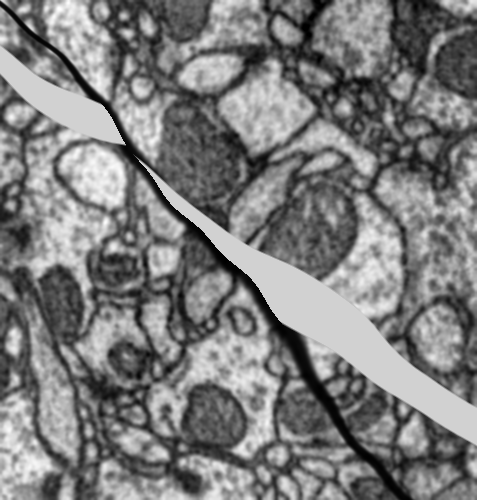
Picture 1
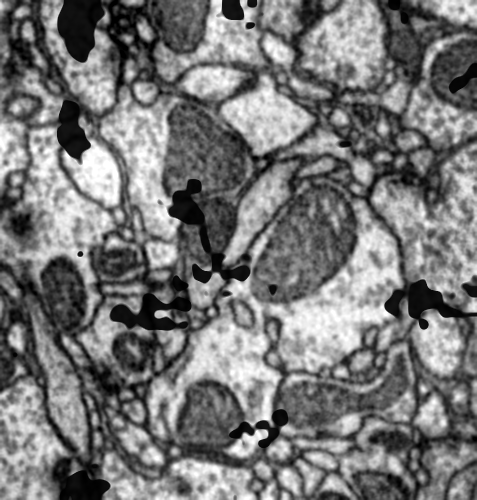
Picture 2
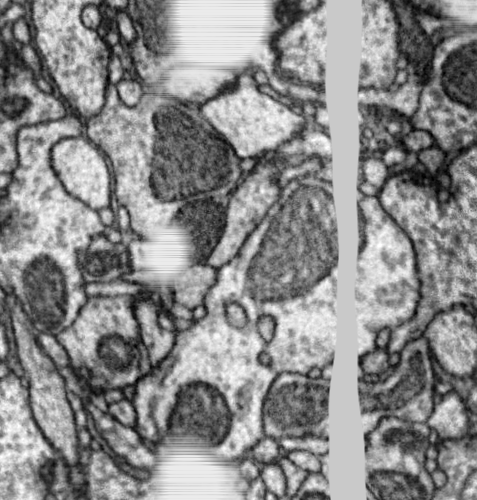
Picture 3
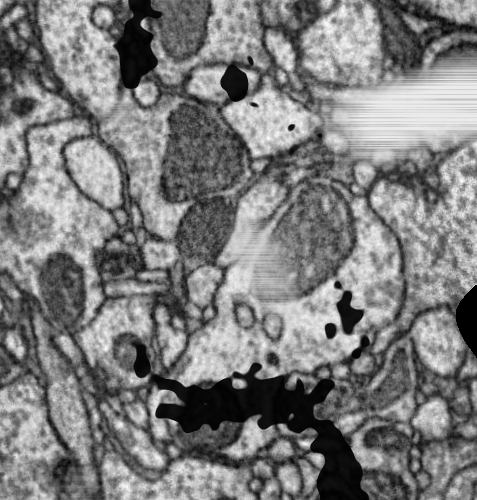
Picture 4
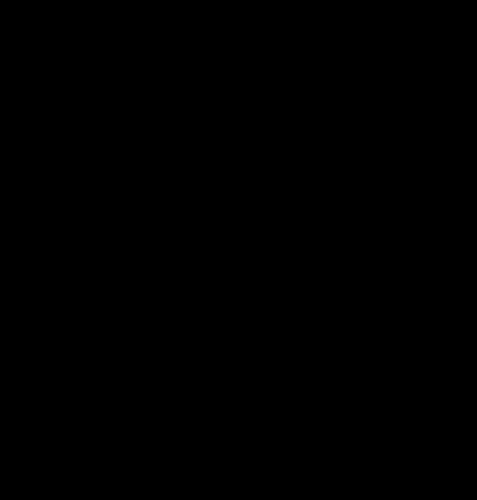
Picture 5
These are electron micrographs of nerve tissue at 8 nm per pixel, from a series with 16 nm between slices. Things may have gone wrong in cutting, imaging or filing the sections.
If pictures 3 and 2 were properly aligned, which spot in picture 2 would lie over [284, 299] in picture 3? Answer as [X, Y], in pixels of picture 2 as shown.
[289, 299]

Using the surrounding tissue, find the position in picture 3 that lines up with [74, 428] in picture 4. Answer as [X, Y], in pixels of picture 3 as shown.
[59, 428]

